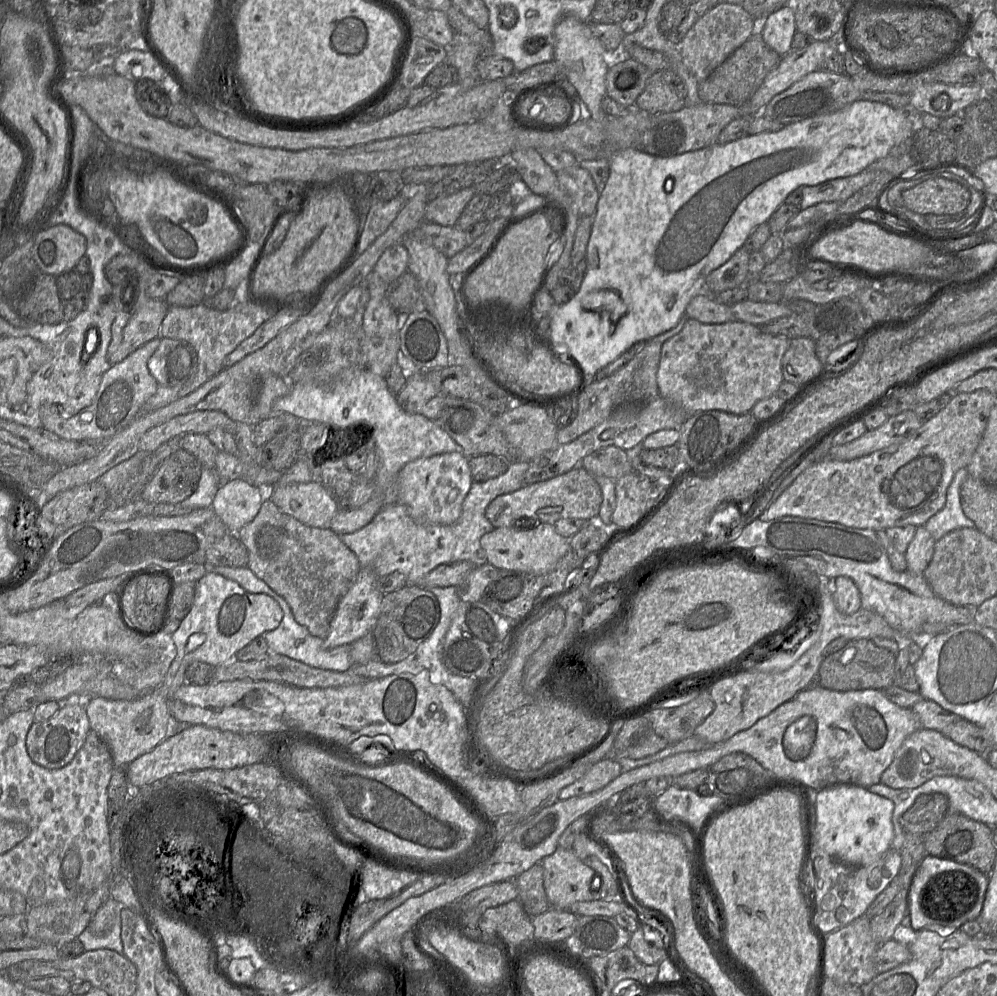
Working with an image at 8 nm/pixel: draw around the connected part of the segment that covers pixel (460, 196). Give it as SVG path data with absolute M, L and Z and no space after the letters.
M468 187L452 195L430 200L425 208L424 221L442 226L456 226L460 215L473 196L474 188Z

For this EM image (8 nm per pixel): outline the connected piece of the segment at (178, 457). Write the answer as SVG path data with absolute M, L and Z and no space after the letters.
M183 448L172 453L158 467L139 497L149 503L181 503L197 489L202 466Z

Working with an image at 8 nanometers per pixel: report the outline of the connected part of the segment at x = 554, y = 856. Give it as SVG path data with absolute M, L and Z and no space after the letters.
M558 847L542 860L544 889L550 906L568 910L575 902L594 900L593 891L600 888L600 876L578 859L571 850Z

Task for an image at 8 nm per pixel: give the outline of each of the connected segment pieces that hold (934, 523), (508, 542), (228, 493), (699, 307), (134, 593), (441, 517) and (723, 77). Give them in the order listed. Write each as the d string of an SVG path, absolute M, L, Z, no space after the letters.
M967 468L956 472L947 489L944 507L925 523L925 528L934 540L937 541L957 529L975 528L974 522L964 514L960 503L960 488L968 476L970 474Z
M520 519L514 527L500 527L482 536L480 543L488 563L500 570L513 570L533 575L552 572L569 551L569 539L562 537L553 524L539 522L531 527L520 527Z
M237 478L219 486L211 508L230 533L237 533L255 518L264 500L264 489Z
M708 294L694 296L687 305L685 313L689 318L707 324L721 324L737 320L728 305L716 301Z
M140 576L125 588L117 601L130 622L143 630L160 632L169 621L174 582L162 576Z
M449 452L407 463L397 477L398 503L403 504L418 522L436 525L455 523L462 512L462 505L473 483L469 458L463 452Z
M761 31L753 32L710 76L698 83L701 101L741 106L749 101L766 76L779 64L781 56L764 41Z

